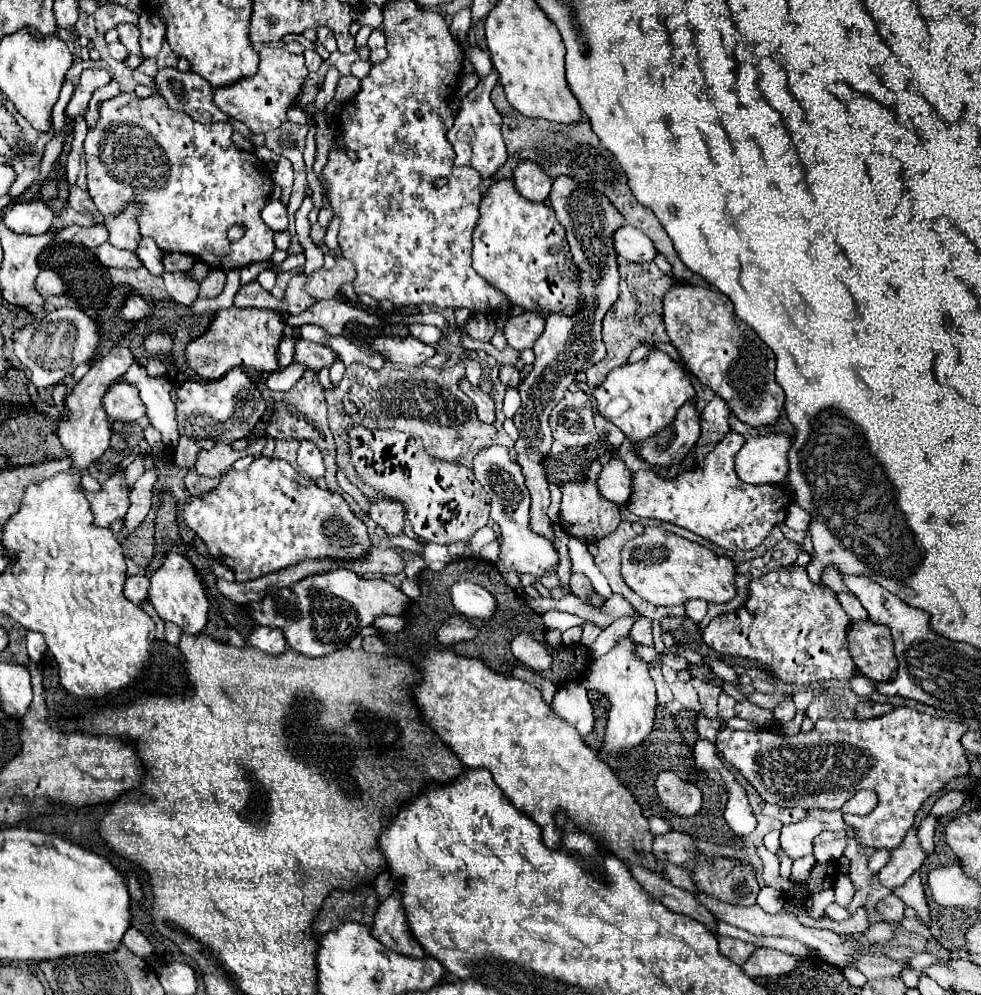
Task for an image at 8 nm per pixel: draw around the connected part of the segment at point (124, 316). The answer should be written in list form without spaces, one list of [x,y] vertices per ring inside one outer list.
[[[131,292],[119,310],[121,320],[147,320],[151,318],[151,314],[153,314],[153,306],[137,292]]]

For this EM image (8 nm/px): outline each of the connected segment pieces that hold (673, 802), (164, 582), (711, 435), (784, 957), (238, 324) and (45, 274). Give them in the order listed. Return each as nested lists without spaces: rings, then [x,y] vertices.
[[[673,772],[659,774],[657,794],[663,806],[667,806],[671,812],[689,814],[697,812],[701,806],[701,790],[687,780],[681,780]]]
[[[167,554],[163,564],[151,574],[151,602],[163,620],[175,622],[189,634],[199,634],[207,624],[209,600],[205,594],[203,580],[195,566],[183,554]]]
[[[715,396],[701,412],[701,436],[697,444],[705,446],[721,442],[721,438],[729,432],[729,416],[731,408],[727,402],[721,396]]]
[[[757,948],[741,968],[749,978],[781,976],[781,974],[795,970],[801,958],[803,956],[791,956],[773,948]]]
[[[219,308],[207,332],[187,346],[189,366],[205,380],[219,380],[231,368],[255,368],[261,372],[277,370],[277,346],[283,336],[283,314],[267,308]]]
[[[41,270],[39,276],[37,276],[37,280],[35,280],[35,288],[45,298],[57,296],[57,294],[63,294],[65,292],[63,280],[53,270]]]

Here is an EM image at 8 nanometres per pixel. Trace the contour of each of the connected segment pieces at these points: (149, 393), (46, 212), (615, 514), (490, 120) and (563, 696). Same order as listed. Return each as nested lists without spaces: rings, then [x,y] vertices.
[[[133,364],[121,378],[125,384],[137,386],[141,400],[147,406],[147,416],[151,424],[161,432],[163,442],[167,446],[177,444],[177,422],[175,422],[175,406],[171,400],[173,384],[167,378],[153,378],[145,372],[141,364]]]
[[[17,202],[5,208],[1,222],[17,234],[45,234],[55,214],[43,202]]]
[[[595,460],[591,464],[589,472],[587,472],[587,480],[583,480],[583,482],[567,482],[567,484],[561,486],[561,494],[563,494],[563,500],[561,500],[561,526],[563,526],[563,530],[567,534],[583,538],[587,542],[597,542],[597,540],[605,538],[621,522],[619,506],[615,502],[607,500],[599,492],[599,486],[597,486],[599,474],[601,474],[601,464]]]
[[[493,70],[489,76],[481,78],[479,86],[475,90],[471,90],[463,100],[461,100],[461,108],[455,114],[455,124],[451,126],[451,130],[447,132],[447,140],[451,142],[457,158],[455,158],[455,166],[471,166],[479,172],[479,176],[483,180],[491,178],[497,168],[501,168],[507,160],[507,152],[505,152],[505,142],[501,138],[501,114],[495,110],[493,102],[491,102],[491,90],[497,82],[497,72]]]
[[[581,684],[561,688],[553,696],[553,702],[549,704],[549,708],[561,720],[565,720],[567,724],[573,724],[583,738],[591,732],[595,714],[593,714],[593,706],[587,698],[587,690]]]

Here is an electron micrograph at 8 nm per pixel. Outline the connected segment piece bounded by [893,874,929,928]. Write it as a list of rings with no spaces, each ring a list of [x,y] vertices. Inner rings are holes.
[[[915,874],[903,888],[895,890],[893,894],[897,894],[905,902],[905,906],[913,908],[917,912],[917,918],[921,920],[921,924],[925,928],[929,928],[929,904],[927,904],[927,898],[925,898],[919,874]]]

